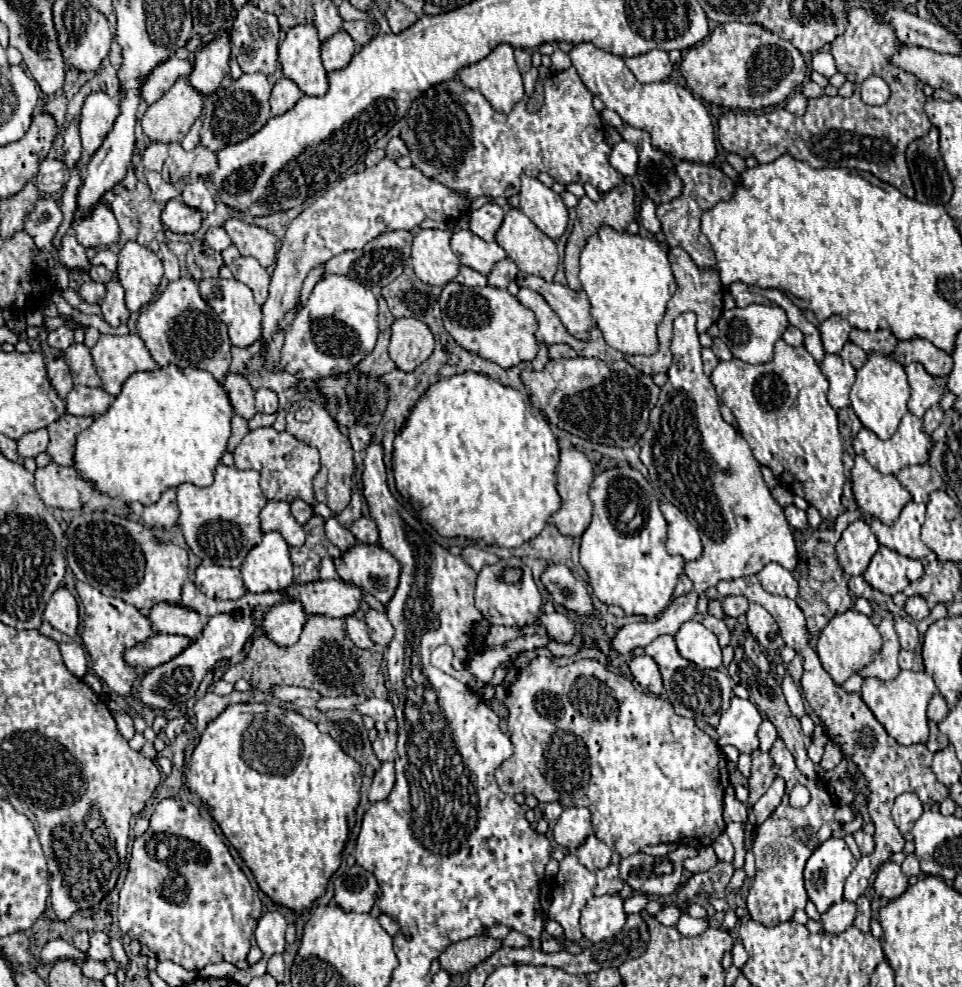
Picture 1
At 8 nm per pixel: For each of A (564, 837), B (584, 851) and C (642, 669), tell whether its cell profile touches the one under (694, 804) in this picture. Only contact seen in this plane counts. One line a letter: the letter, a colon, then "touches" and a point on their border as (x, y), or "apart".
A: touches (589, 812)
B: touches (604, 843)
C: touches (645, 690)

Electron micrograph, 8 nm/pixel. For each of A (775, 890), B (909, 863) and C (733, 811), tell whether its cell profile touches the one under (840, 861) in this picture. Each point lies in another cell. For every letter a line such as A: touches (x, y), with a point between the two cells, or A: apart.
A: touches (806, 862)
B: apart
C: apart

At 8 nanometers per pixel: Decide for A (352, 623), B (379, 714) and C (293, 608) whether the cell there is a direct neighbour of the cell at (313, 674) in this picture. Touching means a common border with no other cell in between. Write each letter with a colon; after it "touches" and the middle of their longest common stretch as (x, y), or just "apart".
A: touches (352, 640)
B: touches (378, 698)
C: touches (290, 644)

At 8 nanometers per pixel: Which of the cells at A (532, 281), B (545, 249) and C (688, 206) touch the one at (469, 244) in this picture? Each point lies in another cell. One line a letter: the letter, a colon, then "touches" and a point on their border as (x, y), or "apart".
A: apart
B: touches (502, 247)
C: apart

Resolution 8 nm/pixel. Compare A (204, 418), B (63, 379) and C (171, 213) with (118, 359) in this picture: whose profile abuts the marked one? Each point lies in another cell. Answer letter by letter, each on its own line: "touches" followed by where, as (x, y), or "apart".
A: touches (132, 374)
B: apart
C: apart

